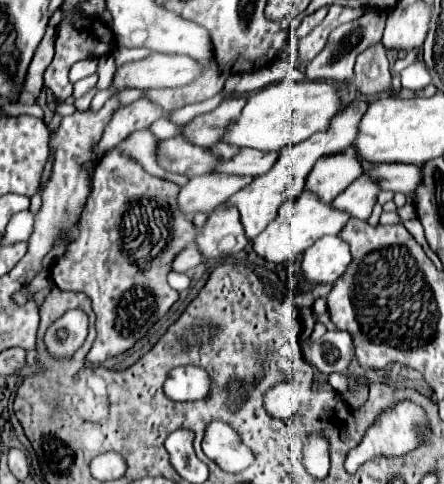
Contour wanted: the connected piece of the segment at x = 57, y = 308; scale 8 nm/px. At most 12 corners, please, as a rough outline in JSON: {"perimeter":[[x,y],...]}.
{"perimeter":[[53,288],[41,306],[41,324],[53,324],[61,314],[81,308],[91,314],[85,294]]}

